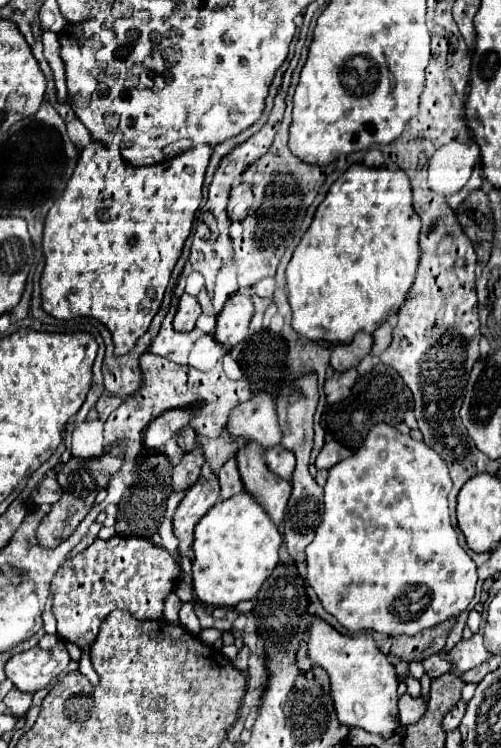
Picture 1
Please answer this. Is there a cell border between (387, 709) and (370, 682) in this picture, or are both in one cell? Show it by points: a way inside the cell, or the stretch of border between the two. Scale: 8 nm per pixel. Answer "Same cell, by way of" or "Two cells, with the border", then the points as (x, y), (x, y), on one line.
Same cell, by way of (376, 696)

